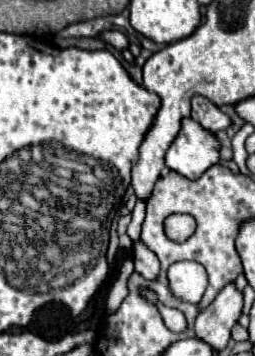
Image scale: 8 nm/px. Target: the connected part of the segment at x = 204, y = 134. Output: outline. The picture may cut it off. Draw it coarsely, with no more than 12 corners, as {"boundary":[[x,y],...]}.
{"boundary":[[183,119],[165,165],[197,179],[219,163],[221,141]]}

